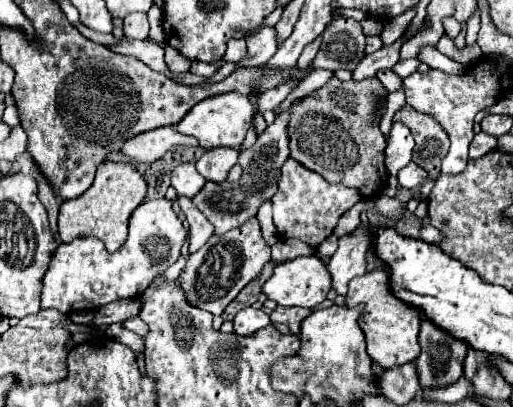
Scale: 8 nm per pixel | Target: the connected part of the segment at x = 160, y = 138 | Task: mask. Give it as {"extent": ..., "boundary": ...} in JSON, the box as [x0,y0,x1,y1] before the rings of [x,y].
{"extent":[120,127,198,163],"boundary":[[[158,127],[154,131],[146,131],[138,137],[134,135],[134,137],[126,139],[126,145],[122,145],[120,151],[134,161],[154,163],[172,145],[198,145],[198,139],[174,131],[174,127]]]}

